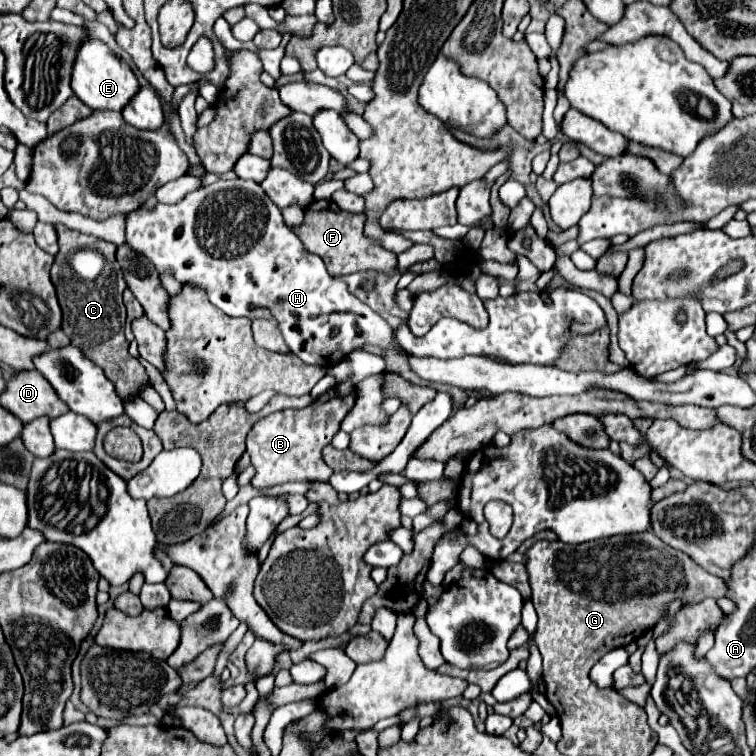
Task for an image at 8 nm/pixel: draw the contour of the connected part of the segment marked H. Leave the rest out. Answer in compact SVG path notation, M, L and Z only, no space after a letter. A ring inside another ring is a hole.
M217 180L215 184L209 184L209 186L203 186L195 192L191 192L189 196L185 196L181 202L177 204L157 204L157 208L153 212L145 210L145 208L139 208L135 212L131 212L127 216L127 244L131 244L133 250L145 254L157 268L157 272L173 272L173 276L181 282L181 284L195 284L199 288L203 288L209 296L209 300L219 308L223 310L225 314L229 316L245 316L249 320L255 320L255 318L275 318L279 322L279 330L285 338L285 344L291 348L291 352L295 352L303 362L307 364L317 364L317 366L335 366L337 360L341 362L347 354L351 354L355 348L359 346L367 346L367 344L375 344L375 346L381 346L381 348L391 348L391 328L389 324L379 316L375 314L367 304L363 304L361 300L357 300L349 290L347 290L347 284L341 280L341 278L333 278L329 276L323 260L319 256L313 256L311 252L305 250L305 246L301 244L301 240L297 238L295 232L291 232L281 216L281 210L275 208L275 204L271 204L271 200L267 200L267 194L263 192L263 188L253 182L253 180Z

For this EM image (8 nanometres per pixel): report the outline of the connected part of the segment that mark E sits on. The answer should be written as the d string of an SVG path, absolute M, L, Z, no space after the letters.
M85 38L83 44L79 46L79 52L73 64L71 88L75 96L79 96L79 100L93 110L123 110L125 104L137 94L139 82L131 72L131 68L121 58L117 58L107 48L107 44L95 38Z

